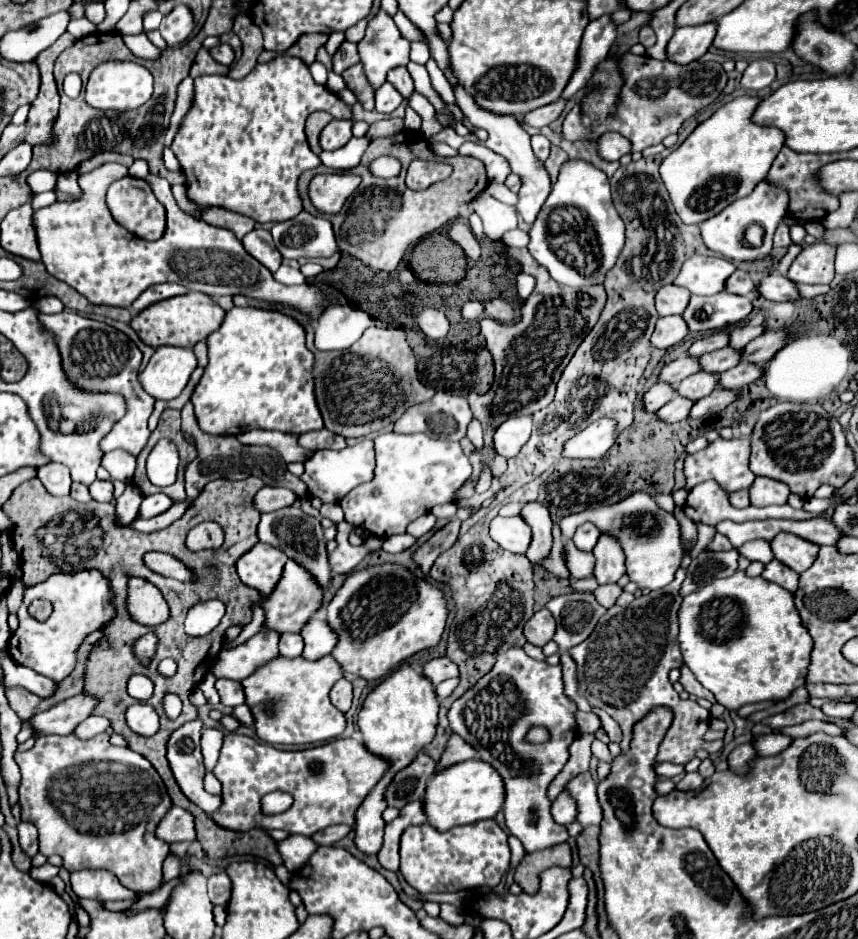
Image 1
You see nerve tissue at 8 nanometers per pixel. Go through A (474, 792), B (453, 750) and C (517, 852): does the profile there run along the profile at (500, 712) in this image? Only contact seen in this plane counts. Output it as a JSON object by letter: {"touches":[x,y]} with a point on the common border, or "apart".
{"A":{"touches":[499,776]},"B":{"touches":[467,743]},"C":{"touches":[519,842]}}

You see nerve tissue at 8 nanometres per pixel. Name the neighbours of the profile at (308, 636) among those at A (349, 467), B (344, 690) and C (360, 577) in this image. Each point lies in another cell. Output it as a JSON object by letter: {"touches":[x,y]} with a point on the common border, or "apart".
{"A":"apart","B":"apart","C":{"touches":[335,634]}}

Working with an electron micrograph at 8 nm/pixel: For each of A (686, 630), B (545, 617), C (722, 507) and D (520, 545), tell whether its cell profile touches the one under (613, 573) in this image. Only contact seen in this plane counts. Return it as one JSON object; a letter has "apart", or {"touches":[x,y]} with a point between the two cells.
{"A":"apart","B":"apart","C":"apart","D":"apart"}

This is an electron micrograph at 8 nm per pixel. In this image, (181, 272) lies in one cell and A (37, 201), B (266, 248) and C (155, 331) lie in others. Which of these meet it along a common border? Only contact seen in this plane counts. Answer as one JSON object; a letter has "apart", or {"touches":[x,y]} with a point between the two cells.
{"A":{"touches":[44,206]},"B":{"touches":[255,258]},"C":{"touches":[202,292]}}

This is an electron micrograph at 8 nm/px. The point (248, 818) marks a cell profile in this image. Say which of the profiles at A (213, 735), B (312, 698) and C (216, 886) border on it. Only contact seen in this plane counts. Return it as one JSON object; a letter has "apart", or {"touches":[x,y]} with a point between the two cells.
{"A":{"touches":[219,751]},"B":{"touches":[328,741]},"C":"apart"}

